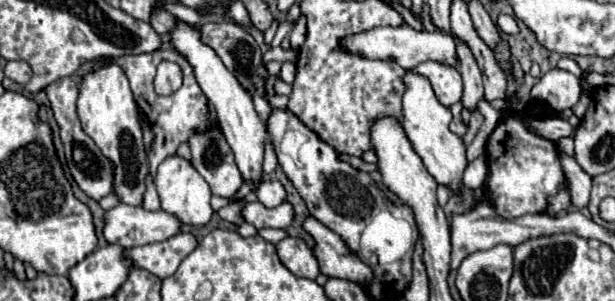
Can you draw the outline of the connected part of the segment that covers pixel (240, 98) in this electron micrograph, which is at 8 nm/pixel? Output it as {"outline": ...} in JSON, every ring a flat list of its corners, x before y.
{"outline":[[178,21,178,27,172,31,172,45,188,59,188,63,194,67,196,81,200,83,204,95,208,97,210,105,214,107,214,113,218,117,220,129,236,157,236,165,242,173,244,181,254,183,254,191,262,183,262,159,264,159,264,143,266,143,266,131,264,121,256,115,256,109,252,105,250,95,242,89,238,79,224,67,220,57,200,41,200,33,196,29,190,29,184,21]]}

